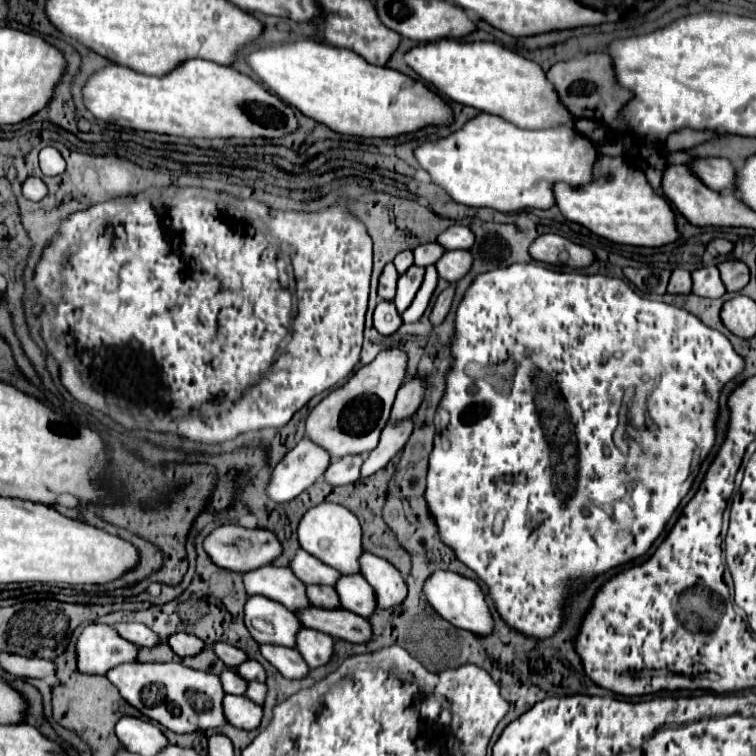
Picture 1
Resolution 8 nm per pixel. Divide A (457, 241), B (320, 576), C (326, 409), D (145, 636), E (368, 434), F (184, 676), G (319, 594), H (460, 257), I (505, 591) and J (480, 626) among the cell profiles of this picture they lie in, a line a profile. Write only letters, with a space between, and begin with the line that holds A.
A
B
C E
D
F
G
H
I
J

